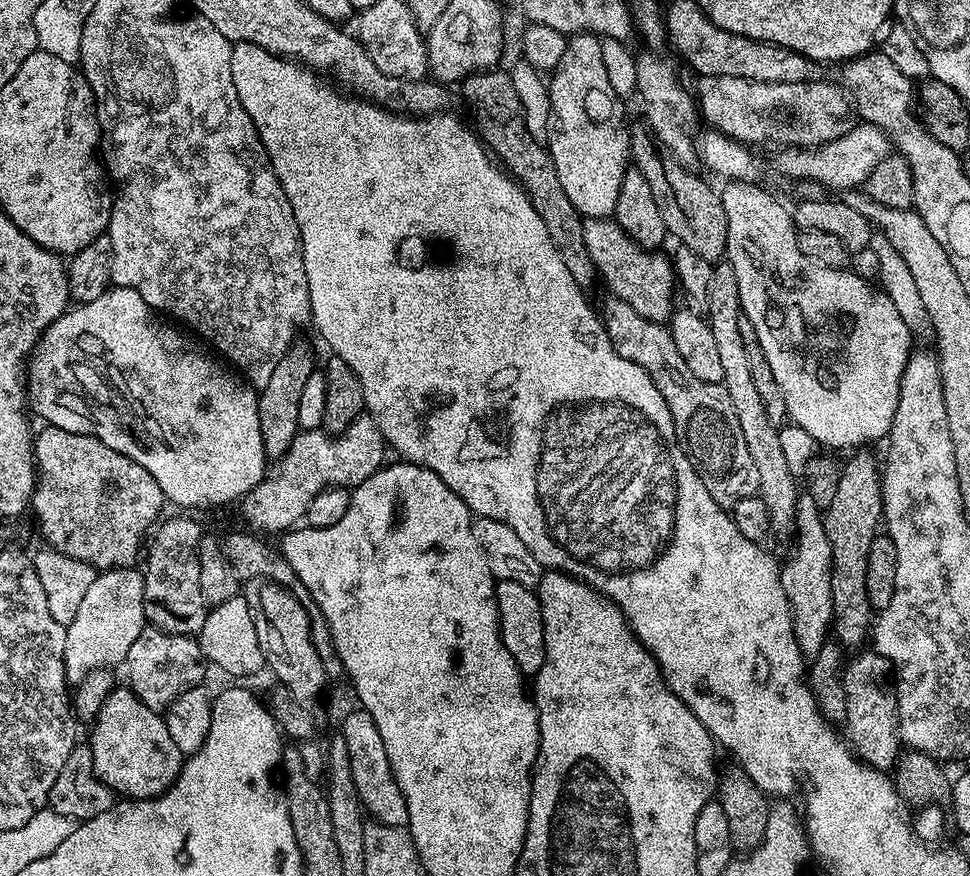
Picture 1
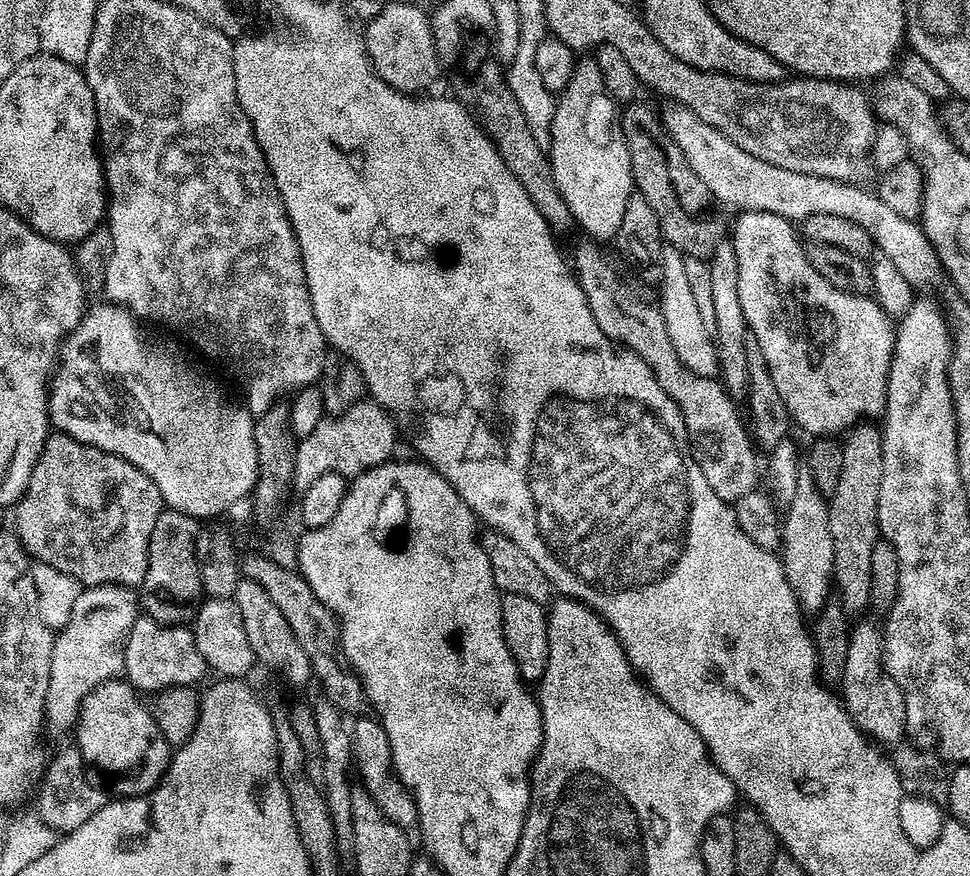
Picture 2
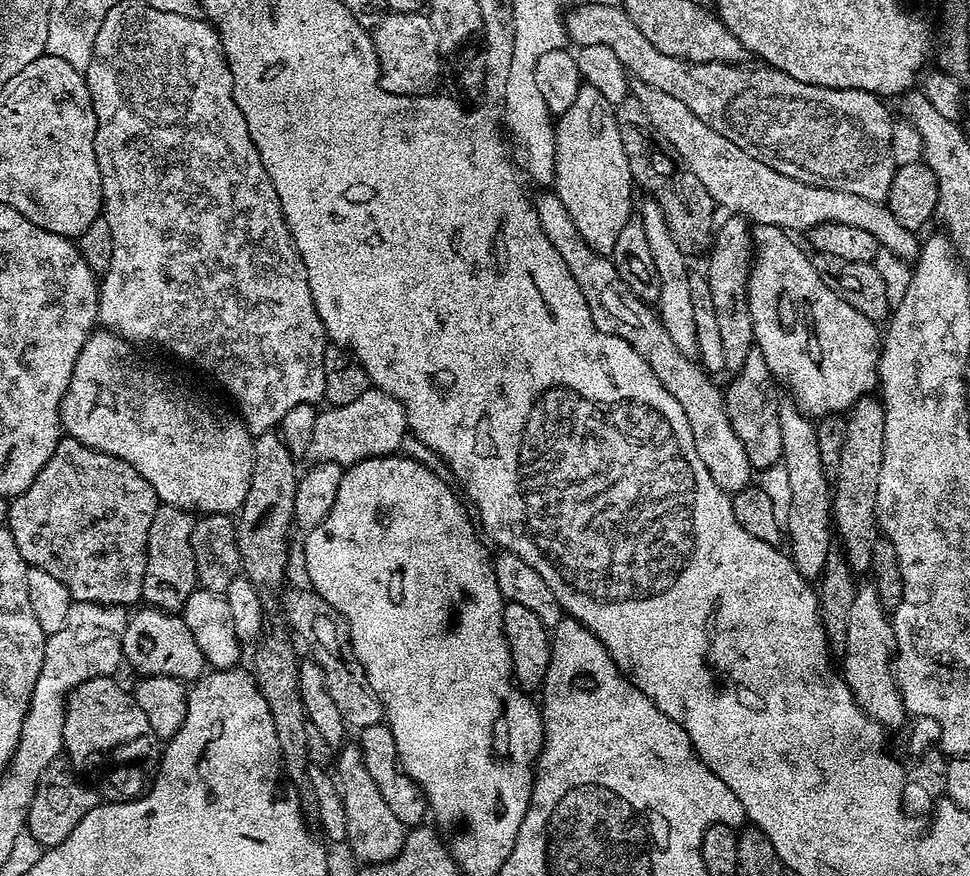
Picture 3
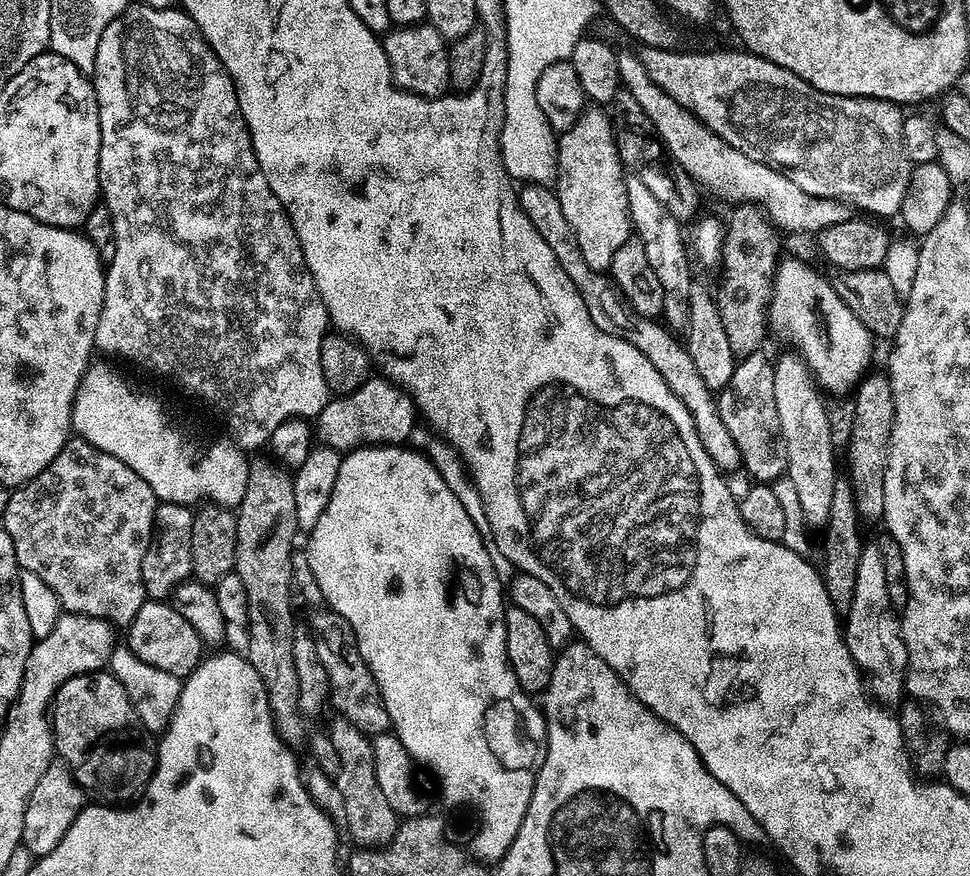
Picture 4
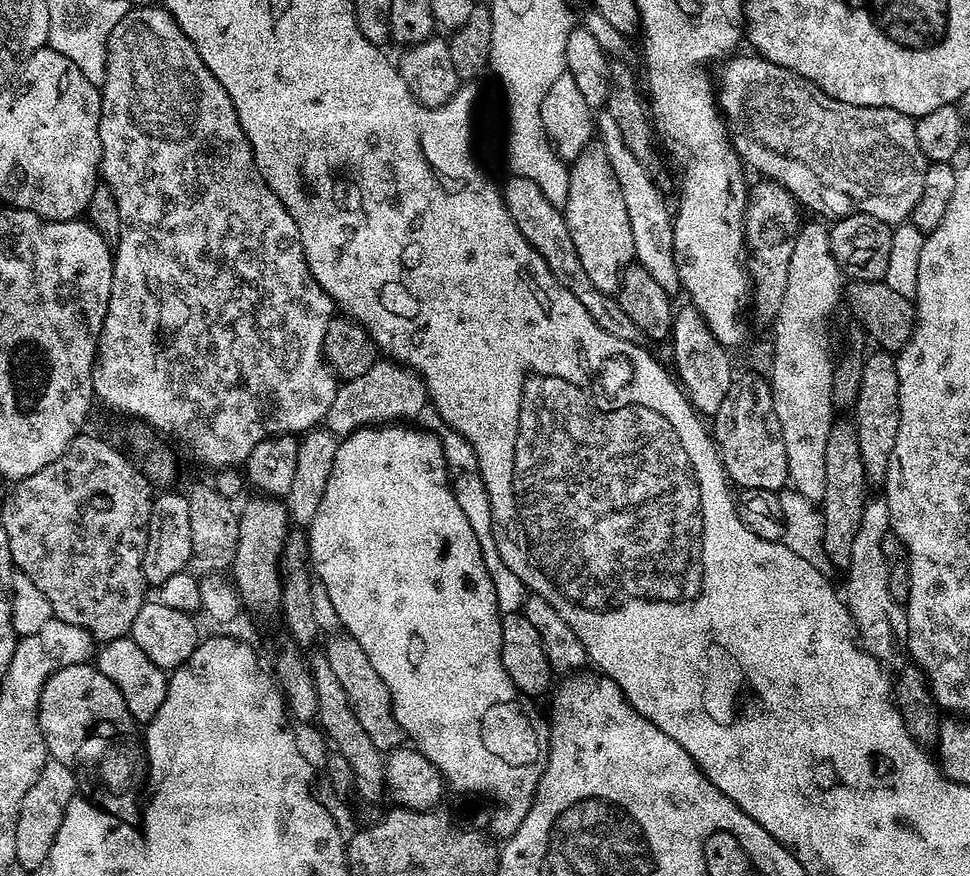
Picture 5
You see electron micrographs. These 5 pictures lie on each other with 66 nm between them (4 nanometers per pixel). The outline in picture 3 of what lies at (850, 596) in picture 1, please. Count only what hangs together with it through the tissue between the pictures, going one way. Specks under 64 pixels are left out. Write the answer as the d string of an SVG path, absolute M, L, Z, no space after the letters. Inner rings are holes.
M875 395L863 396L857 404L848 409L846 419L846 442L842 442L842 458L838 458L838 466L834 470L832 522L842 551L848 557L848 565L853 572L863 574L871 569L872 544L878 535L878 478L882 474L886 442L884 405Z

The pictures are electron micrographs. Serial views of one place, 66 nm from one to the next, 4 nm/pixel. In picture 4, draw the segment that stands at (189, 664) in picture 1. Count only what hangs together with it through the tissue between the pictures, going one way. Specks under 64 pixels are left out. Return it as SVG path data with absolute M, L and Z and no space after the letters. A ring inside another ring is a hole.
M145 599L138 614L134 614L132 623L127 625L126 632L128 632L127 651L131 655L150 666L158 666L158 670L166 670L166 674L174 674L181 678L200 664L206 652L206 644L182 616L180 609L162 600Z

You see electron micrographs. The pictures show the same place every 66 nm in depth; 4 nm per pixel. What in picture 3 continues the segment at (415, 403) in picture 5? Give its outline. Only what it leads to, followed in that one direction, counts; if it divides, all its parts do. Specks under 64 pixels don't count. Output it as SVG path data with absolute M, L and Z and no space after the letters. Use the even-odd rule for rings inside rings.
M368 387L354 402L346 402L337 408L328 406L317 415L314 422L314 442L310 442L308 456L316 462L334 462L341 466L356 464L360 460L369 460L375 456L391 456L399 453L400 443L404 436L409 435L408 419L404 413L402 402L381 388Z

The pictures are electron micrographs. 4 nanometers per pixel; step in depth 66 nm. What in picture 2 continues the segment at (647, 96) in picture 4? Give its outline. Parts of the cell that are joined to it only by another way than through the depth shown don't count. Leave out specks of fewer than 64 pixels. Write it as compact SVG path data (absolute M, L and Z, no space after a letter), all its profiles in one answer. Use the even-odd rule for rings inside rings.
M675 102L665 103L658 115L664 123L664 129L682 150L686 162L690 162L690 170L706 182L706 190L716 196L721 205L736 208L735 210L762 210L770 214L778 214L793 222L803 222L814 214L838 214L838 218L850 218L850 222L858 222L866 234L870 234L876 252L886 254L890 262L910 282L913 290L932 288L942 280L940 259L926 238L923 227L916 220L902 218L875 191L864 189L860 184L847 184L841 180L822 178L814 174L798 174L794 170L782 170L782 166L774 166L770 162L762 162L762 158L754 158L754 154L746 154L742 146L734 146L730 138L726 138L714 126L706 126L686 106Z

